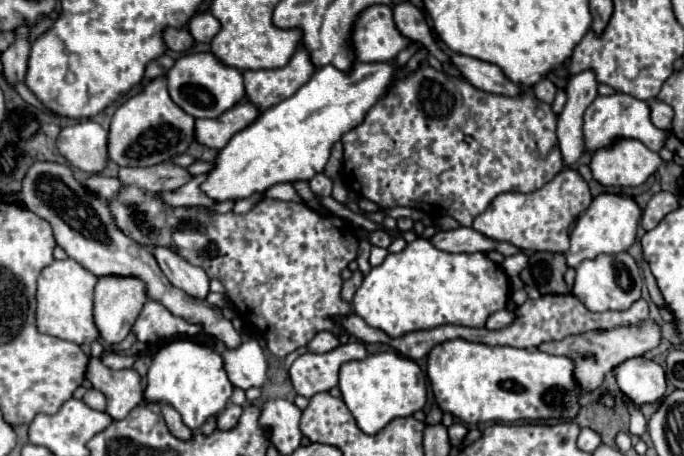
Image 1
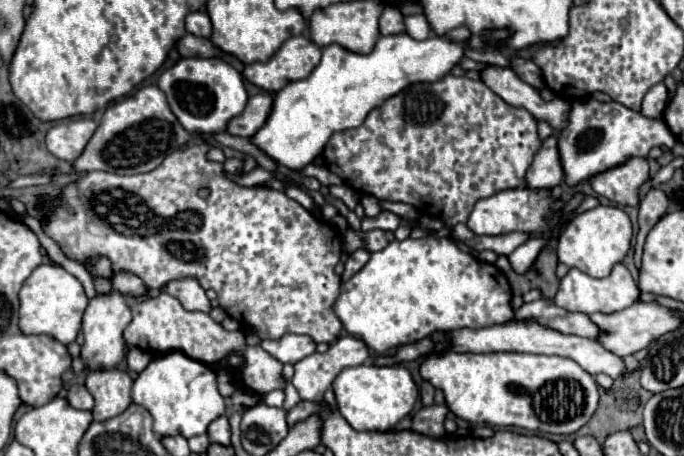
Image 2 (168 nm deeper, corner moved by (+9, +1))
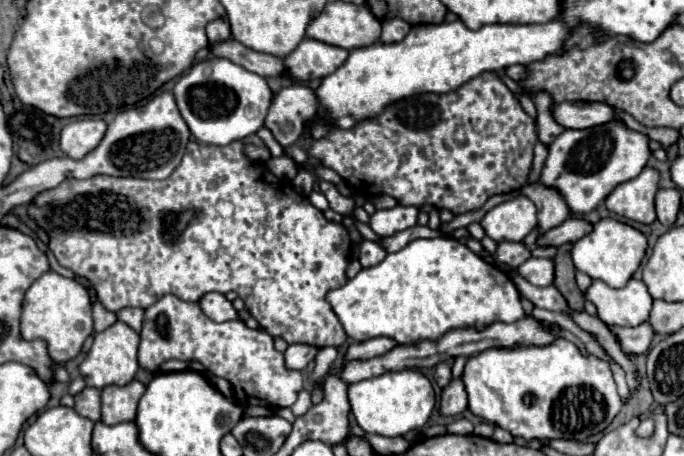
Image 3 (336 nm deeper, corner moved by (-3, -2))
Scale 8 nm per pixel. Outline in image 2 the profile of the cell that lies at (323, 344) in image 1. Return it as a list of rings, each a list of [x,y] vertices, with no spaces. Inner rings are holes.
[[[284,335],[276,341],[262,341],[262,349],[266,349],[272,357],[282,363],[296,363],[316,351],[316,343],[308,335]]]

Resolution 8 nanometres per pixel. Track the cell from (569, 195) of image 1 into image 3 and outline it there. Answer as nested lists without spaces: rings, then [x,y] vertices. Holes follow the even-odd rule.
[[[518,196],[488,210],[480,224],[494,242],[522,242],[538,224],[536,206],[526,196]]]

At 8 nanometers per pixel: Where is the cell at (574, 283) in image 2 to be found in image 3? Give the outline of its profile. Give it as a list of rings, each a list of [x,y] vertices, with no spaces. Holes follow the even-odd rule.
[[[630,278],[624,288],[610,288],[602,280],[594,280],[586,290],[586,300],[590,300],[602,322],[608,326],[638,326],[648,320],[652,308],[652,296],[642,280]]]

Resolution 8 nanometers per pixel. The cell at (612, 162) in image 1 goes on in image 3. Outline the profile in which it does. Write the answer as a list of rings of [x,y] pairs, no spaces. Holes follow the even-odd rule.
[[[646,166],[634,180],[622,182],[606,198],[606,208],[618,216],[630,218],[634,222],[650,224],[656,220],[654,196],[658,192],[660,172]]]

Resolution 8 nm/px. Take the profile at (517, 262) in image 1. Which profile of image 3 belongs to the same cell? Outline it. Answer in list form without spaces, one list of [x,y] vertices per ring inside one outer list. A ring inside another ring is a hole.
[[[530,258],[518,266],[518,274],[534,286],[550,286],[554,280],[554,262],[548,258]]]

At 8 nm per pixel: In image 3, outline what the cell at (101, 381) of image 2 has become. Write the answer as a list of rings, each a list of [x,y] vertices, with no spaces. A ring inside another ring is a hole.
[[[138,380],[128,382],[126,386],[104,386],[102,388],[102,422],[120,424],[136,418],[136,404],[144,394],[144,384]]]

